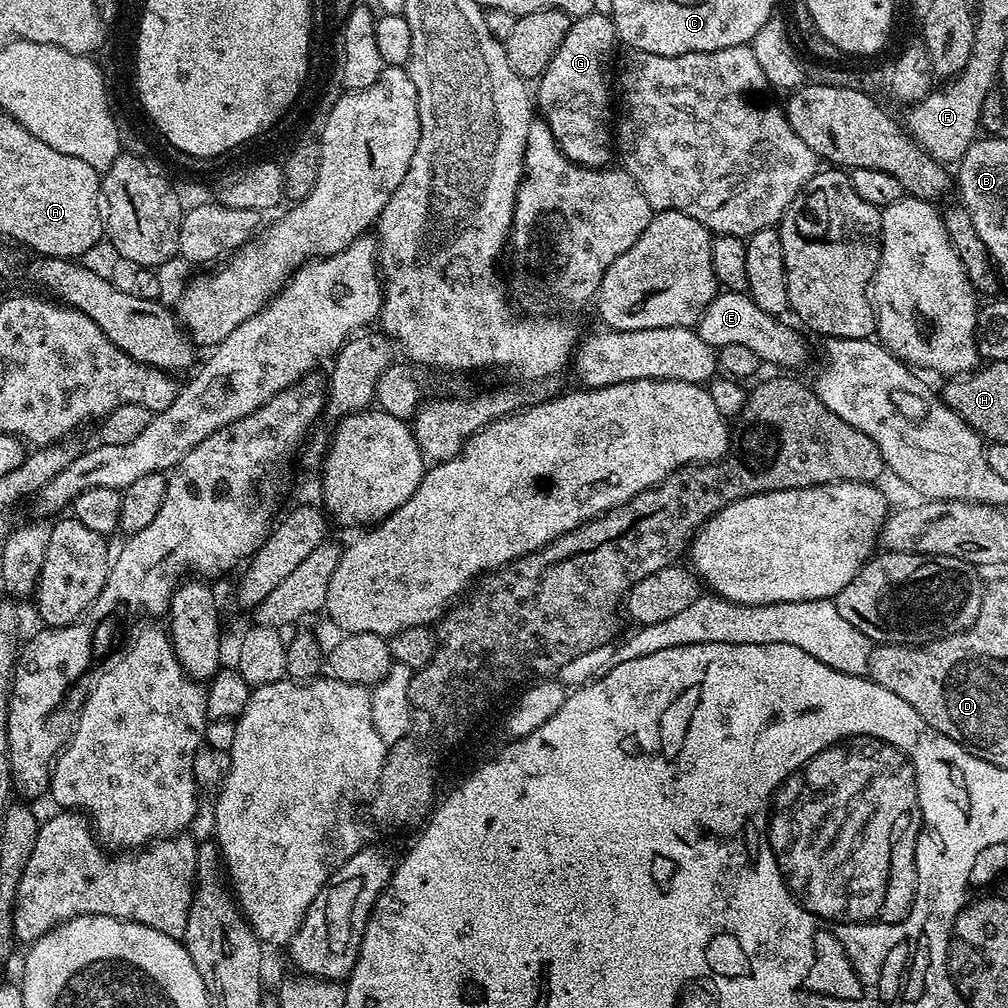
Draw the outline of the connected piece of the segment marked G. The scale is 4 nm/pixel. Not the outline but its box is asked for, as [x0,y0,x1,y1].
[534,11,616,170]

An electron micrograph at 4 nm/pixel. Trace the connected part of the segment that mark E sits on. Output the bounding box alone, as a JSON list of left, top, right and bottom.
[696,290,808,366]

